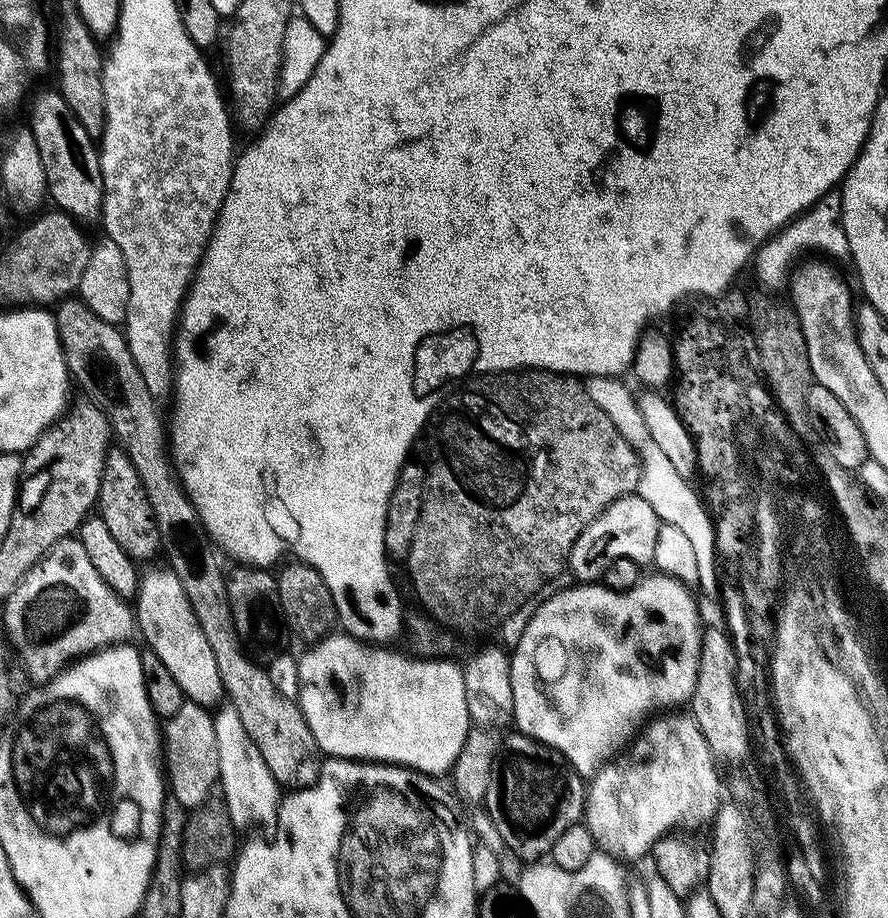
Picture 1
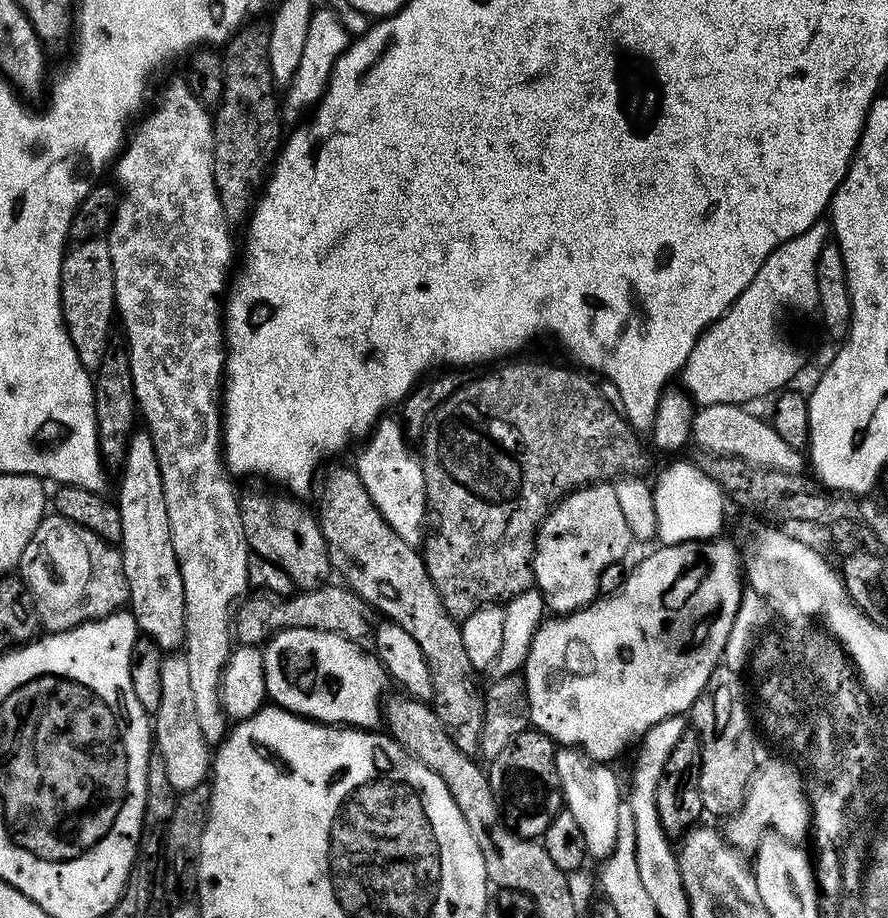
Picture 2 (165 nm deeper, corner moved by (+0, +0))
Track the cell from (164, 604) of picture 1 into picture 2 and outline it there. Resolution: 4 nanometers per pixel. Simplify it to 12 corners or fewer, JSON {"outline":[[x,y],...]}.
{"outline":[[147,431],[122,465],[118,551],[137,629],[184,643],[186,598]]}

